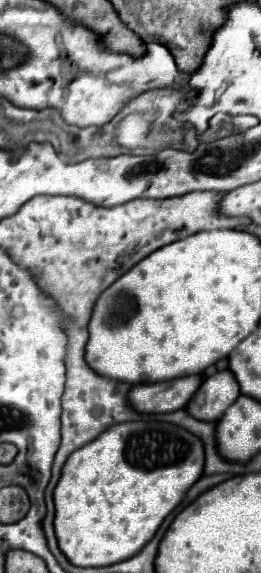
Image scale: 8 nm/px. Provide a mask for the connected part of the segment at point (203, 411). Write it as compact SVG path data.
M220 371L208 377L198 387L198 393L192 395L192 399L186 405L186 413L200 421L202 419L218 421L224 409L228 409L228 405L232 405L232 401L236 401L238 395L240 395L240 387L234 375L230 371Z

